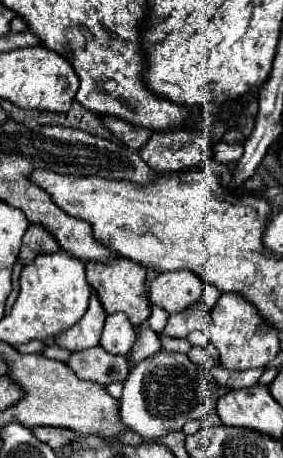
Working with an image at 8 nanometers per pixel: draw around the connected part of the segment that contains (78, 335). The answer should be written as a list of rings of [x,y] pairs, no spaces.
[[[91,294],[89,308],[87,308],[85,316],[79,320],[79,324],[73,324],[71,328],[67,328],[67,332],[61,332],[59,336],[55,336],[57,346],[61,346],[69,352],[79,352],[79,350],[97,346],[103,324],[105,324],[105,316],[107,314],[103,312],[99,298],[95,294]]]

